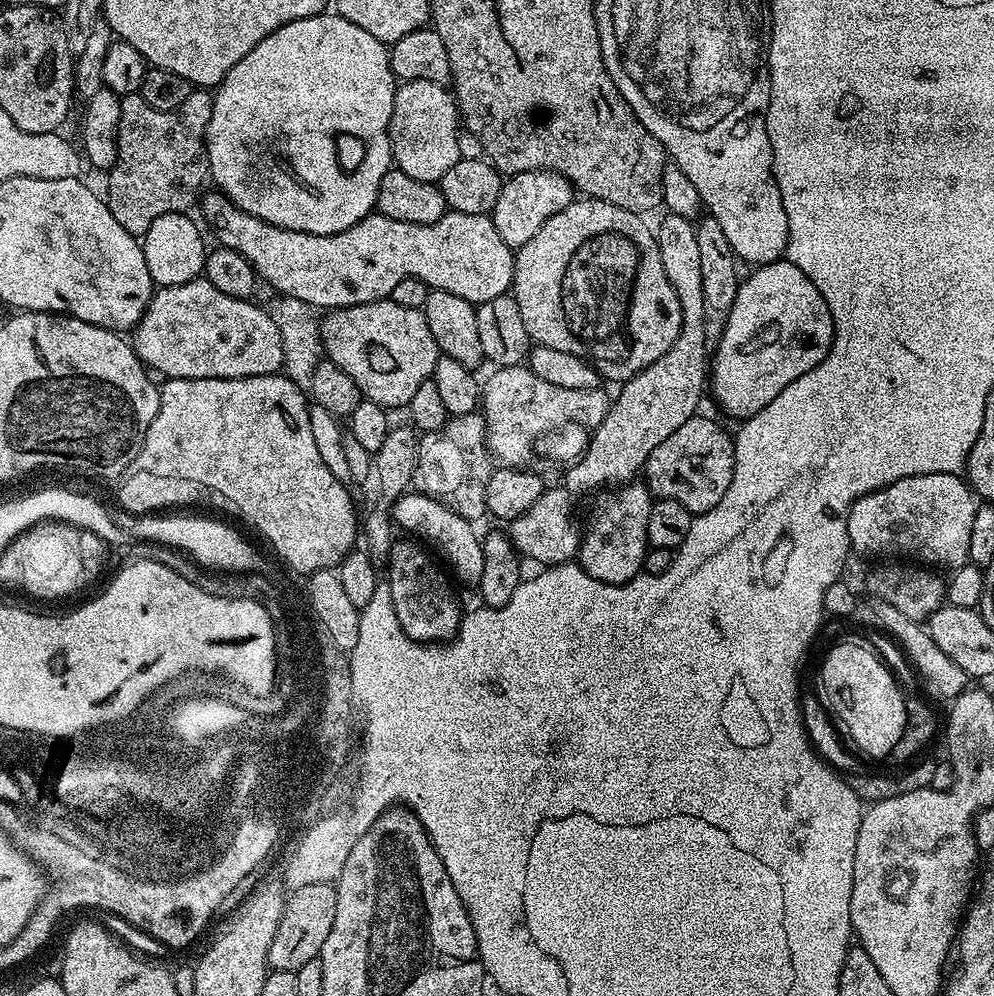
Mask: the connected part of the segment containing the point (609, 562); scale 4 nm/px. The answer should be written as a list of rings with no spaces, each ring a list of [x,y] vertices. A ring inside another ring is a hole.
[[[629,482],[617,487],[613,496],[608,496],[596,508],[592,521],[586,524],[580,538],[578,563],[581,568],[603,584],[629,584],[635,576],[641,575],[644,556],[650,545],[646,526],[650,522],[650,510],[654,497],[644,482]]]

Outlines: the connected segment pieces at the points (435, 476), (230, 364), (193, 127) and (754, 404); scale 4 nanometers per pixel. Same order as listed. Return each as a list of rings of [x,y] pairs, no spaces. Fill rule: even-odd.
[[[479,411],[448,418],[436,432],[419,437],[416,450],[416,469],[412,488],[436,500],[443,501],[456,514],[471,522],[485,519],[486,482],[494,471],[494,457],[488,450],[484,435],[484,417]]]
[[[203,278],[169,288],[157,287],[148,309],[131,333],[130,343],[141,362],[155,366],[174,380],[275,376],[284,366],[283,338],[280,326],[271,320],[271,314],[252,300],[239,300],[230,298],[230,294],[222,294],[222,290],[210,286],[210,282]]]
[[[194,90],[178,110],[154,110],[140,95],[122,96],[120,98],[120,121],[118,122],[118,154],[116,165],[107,173],[108,176],[108,209],[130,235],[143,238],[146,230],[150,230],[150,222],[154,218],[162,218],[162,214],[175,212],[187,213],[192,203],[197,203],[206,181],[209,179],[208,148],[204,144],[208,123],[212,117],[213,93],[208,90]]]
[[[781,258],[753,267],[749,272],[752,273],[739,281],[729,321],[710,360],[710,396],[720,403],[722,411],[737,416],[740,422],[770,406],[790,382],[802,378],[806,370],[814,370],[814,366],[821,364],[832,349],[834,338],[834,318],[830,306],[826,306],[826,298],[822,298],[818,286],[814,286],[798,266]]]

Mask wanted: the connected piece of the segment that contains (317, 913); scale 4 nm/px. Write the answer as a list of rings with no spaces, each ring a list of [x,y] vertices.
[[[331,883],[304,886],[293,891],[285,899],[282,922],[278,922],[274,942],[270,942],[269,969],[296,973],[298,966],[310,962],[310,958],[319,956],[326,938],[330,935],[330,926],[334,926],[335,909],[336,889]]]

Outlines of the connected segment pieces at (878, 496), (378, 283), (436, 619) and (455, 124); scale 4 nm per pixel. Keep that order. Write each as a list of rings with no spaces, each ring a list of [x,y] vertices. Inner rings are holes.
[[[957,474],[902,478],[854,501],[848,512],[848,543],[855,555],[903,558],[936,570],[955,570],[969,563],[970,530],[977,507],[971,487]]]
[[[211,191],[203,193],[202,204],[204,200],[204,216],[213,234],[220,239],[217,240],[219,247],[238,250],[238,254],[252,264],[257,277],[273,288],[273,293],[301,299],[315,310],[349,308],[389,299],[394,286],[398,286],[398,282],[407,276],[418,278],[429,289],[458,294],[458,298],[466,298],[474,305],[503,296],[512,286],[514,252],[506,246],[506,242],[502,242],[498,230],[494,230],[491,215],[475,216],[449,210],[438,222],[415,224],[373,214],[350,226],[350,230],[342,230],[338,234],[306,234],[262,222],[262,218],[254,218],[254,214],[246,214],[246,210],[234,206],[234,202],[227,200],[223,192]]]
[[[404,539],[406,540],[390,544],[386,552],[386,587],[392,599],[394,614],[398,614],[398,622],[410,639],[421,642],[447,642],[460,628],[462,607],[460,608],[459,602],[456,601],[456,592],[452,589],[451,582],[440,573],[441,565],[431,556],[432,561],[419,543]]]
[[[408,78],[397,87],[388,133],[393,165],[400,168],[402,174],[410,174],[410,178],[418,178],[418,182],[436,184],[442,174],[462,158],[460,132],[462,121],[456,98],[445,85]]]

